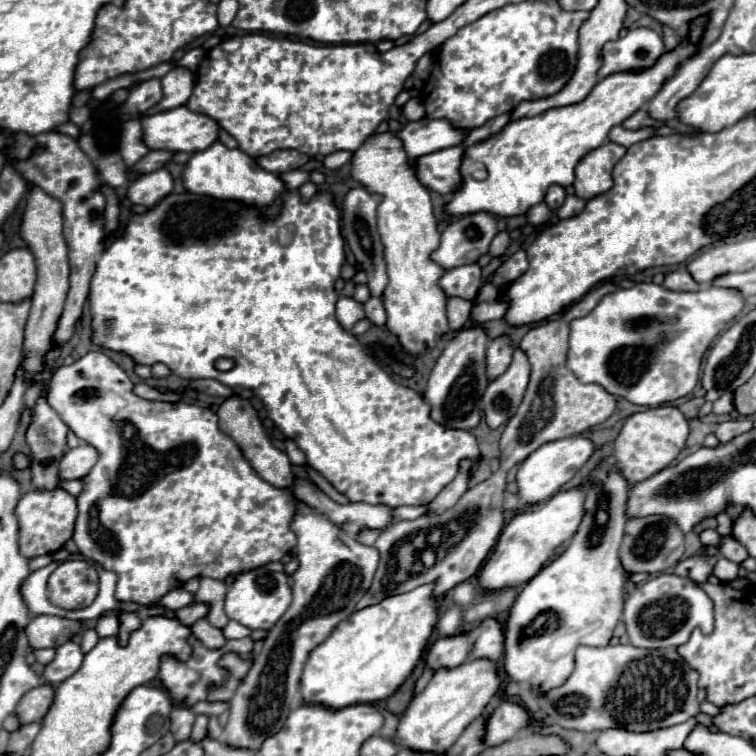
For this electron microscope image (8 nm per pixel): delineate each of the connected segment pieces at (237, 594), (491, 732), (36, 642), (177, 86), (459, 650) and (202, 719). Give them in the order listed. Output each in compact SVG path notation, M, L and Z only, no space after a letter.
M260 567L260 569L252 569L252 571L246 571L236 577L230 591L226 593L224 609L226 609L228 619L238 621L240 625L244 625L252 631L256 631L256 629L268 631L286 613L290 603L292 603L292 589L290 589L288 575Z
M502 701L494 707L490 717L484 721L484 745L494 747L514 737L520 729L530 723L528 713L510 701Z
M38 615L30 619L30 623L24 629L28 645L34 651L46 647L56 649L78 631L80 631L80 623L74 623L70 619L50 619L50 615Z
M174 67L162 77L162 101L158 103L160 111L170 111L176 107L186 105L186 101L192 95L194 87L194 77L188 69L184 67Z
M454 635L454 637L440 637L426 655L426 665L432 671L438 671L442 667L454 669L462 663L466 663L470 653L470 641L468 635Z
M198 715L190 739L192 739L194 743L198 743L198 741L202 741L202 739L206 737L206 733L208 733L208 717L206 717L206 715Z

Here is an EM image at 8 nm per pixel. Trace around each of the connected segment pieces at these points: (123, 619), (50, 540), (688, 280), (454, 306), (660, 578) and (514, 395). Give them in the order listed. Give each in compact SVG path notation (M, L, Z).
M120 613L120 633L118 633L120 643L126 643L130 631L134 631L134 627L138 627L138 623L140 623L140 619L136 613Z
M62 487L54 491L30 491L16 505L18 517L18 545L20 553L26 559L34 559L38 555L50 555L58 551L72 535L76 521L76 497L66 493Z
M676 269L676 271L668 273L664 279L664 287L672 289L672 291L698 291L700 289L700 285L684 269Z
M460 297L448 299L448 303L446 303L446 315L448 315L450 329L460 329L462 325L468 323L472 305L474 305L474 301L466 301L466 299L460 299Z
M656 575L640 585L624 605L624 623L628 629L630 643L634 647L660 649L678 647L690 639L690 633L700 627L704 633L714 629L714 603L690 577L678 575Z
M514 349L510 367L506 369L506 373L494 379L494 383L488 385L482 397L486 423L492 429L506 423L510 415L514 415L514 411L518 409L522 395L528 387L528 375L530 375L530 365L526 353L522 349Z

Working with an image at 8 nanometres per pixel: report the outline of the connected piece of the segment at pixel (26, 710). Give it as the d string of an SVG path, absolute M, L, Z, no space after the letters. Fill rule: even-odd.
M40 685L30 689L16 705L14 713L22 725L40 721L42 715L50 709L50 703L54 699L54 687L52 685Z

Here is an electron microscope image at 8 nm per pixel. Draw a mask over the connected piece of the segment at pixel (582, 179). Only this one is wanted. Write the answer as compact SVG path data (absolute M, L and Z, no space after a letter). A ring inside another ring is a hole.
M612 141L586 153L574 169L576 195L582 199L592 199L594 195L606 193L614 185L612 169L624 157L624 153L626 147Z

